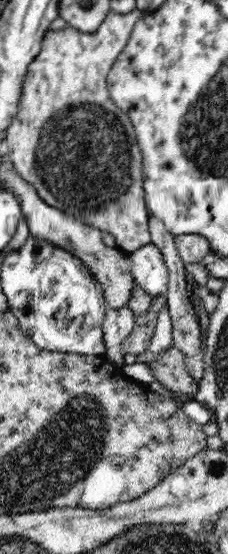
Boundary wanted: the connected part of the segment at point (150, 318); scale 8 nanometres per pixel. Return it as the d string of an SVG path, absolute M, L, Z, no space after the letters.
M167 293L159 294L151 297L150 306L143 312L142 315L135 315L135 325L132 332L120 343L120 352L122 356L126 354L139 355L143 352L147 353L147 348L154 336L158 314L160 310L167 306Z

